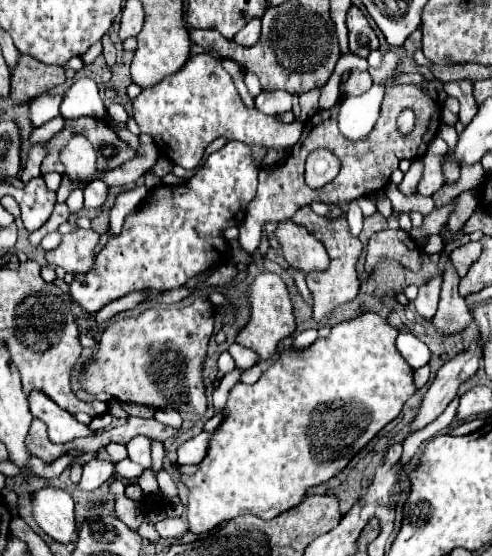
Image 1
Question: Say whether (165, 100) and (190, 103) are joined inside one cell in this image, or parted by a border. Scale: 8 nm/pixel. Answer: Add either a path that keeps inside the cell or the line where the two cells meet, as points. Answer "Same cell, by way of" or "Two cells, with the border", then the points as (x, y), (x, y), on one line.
Same cell, by way of (179, 100)

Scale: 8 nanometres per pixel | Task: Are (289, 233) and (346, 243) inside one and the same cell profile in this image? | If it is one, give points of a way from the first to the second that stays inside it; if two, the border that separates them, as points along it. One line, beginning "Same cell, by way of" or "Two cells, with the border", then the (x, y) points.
Two cells, with the border (290, 220), (298, 226), (303, 226), (311, 235), (319, 239), (330, 257), (330, 265), (326, 271), (305, 274)

